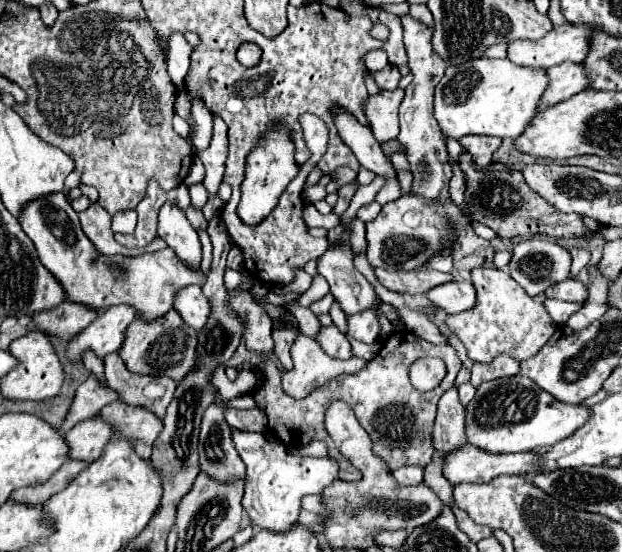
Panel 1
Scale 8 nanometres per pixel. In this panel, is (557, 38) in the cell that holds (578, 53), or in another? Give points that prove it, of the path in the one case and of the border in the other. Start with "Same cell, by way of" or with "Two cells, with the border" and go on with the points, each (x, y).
Same cell, by way of (570, 44)

